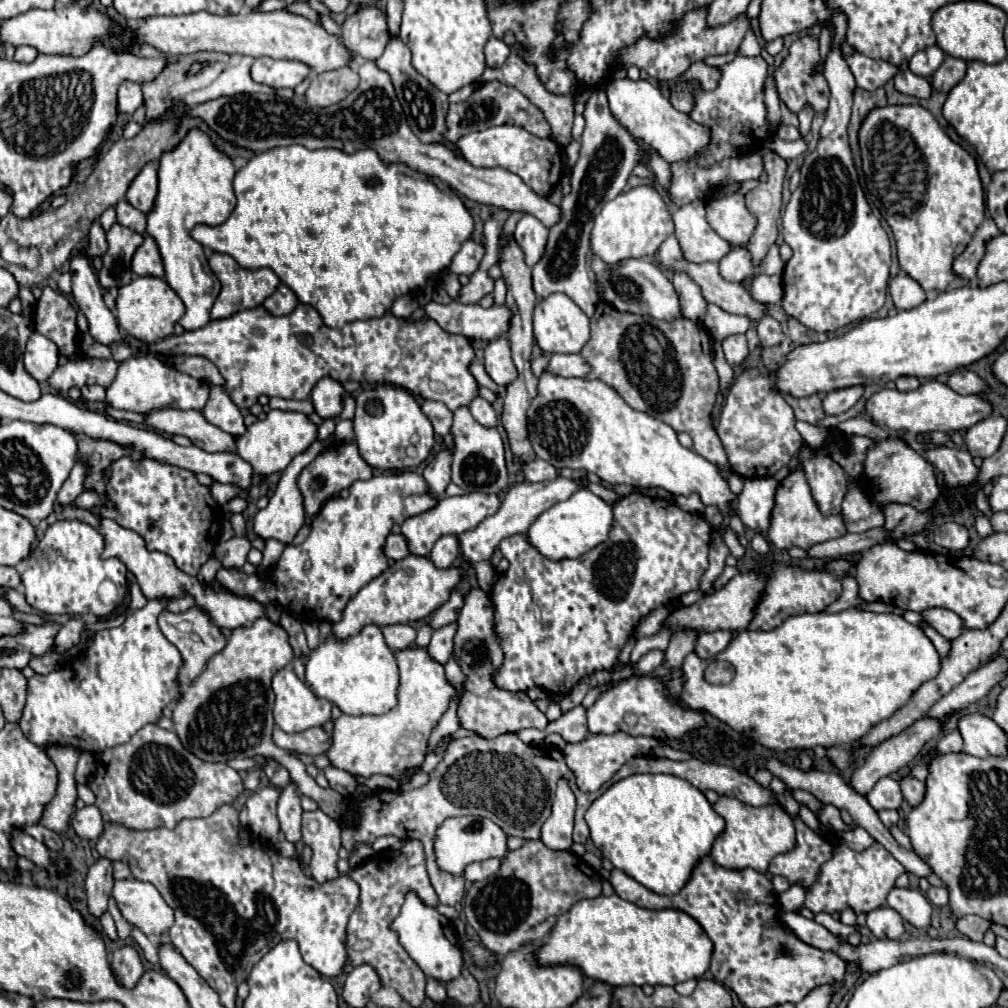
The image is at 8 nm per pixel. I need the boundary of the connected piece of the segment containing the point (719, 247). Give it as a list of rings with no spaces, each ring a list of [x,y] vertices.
[[[696,200],[678,208],[672,218],[676,226],[674,234],[688,262],[720,262],[724,254],[732,250],[732,246],[708,226],[704,200]]]

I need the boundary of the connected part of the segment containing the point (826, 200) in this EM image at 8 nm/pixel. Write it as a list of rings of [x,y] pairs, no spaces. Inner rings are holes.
[[[840,10],[832,12],[834,36],[830,42],[828,56],[824,60],[824,78],[830,86],[830,106],[826,112],[824,126],[820,128],[820,142],[816,152],[804,156],[804,164],[800,168],[800,186],[792,194],[786,212],[784,212],[784,242],[792,248],[792,258],[786,262],[782,274],[782,308],[786,314],[800,320],[804,326],[814,328],[818,332],[834,332],[852,322],[860,322],[872,316],[876,310],[884,306],[886,288],[888,288],[888,270],[890,270],[890,240],[886,230],[880,226],[880,220],[872,216],[872,210],[864,198],[864,192],[858,182],[856,168],[852,164],[850,148],[848,148],[848,120],[852,108],[852,94],[856,88],[856,80],[848,70],[846,58],[842,56],[844,34],[848,30],[848,18],[840,14]]]

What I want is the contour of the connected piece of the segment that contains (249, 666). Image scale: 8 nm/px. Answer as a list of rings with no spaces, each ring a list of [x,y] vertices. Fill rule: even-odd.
[[[260,618],[252,626],[236,628],[226,648],[208,660],[206,670],[192,680],[188,690],[176,702],[172,714],[174,732],[182,746],[204,762],[228,762],[256,754],[280,762],[300,786],[302,794],[316,800],[320,810],[334,820],[342,820],[346,798],[332,788],[320,788],[314,778],[308,776],[306,766],[286,750],[278,748],[272,740],[274,692],[270,682],[278,670],[292,662],[292,658],[294,652],[288,644],[288,634],[268,618]]]

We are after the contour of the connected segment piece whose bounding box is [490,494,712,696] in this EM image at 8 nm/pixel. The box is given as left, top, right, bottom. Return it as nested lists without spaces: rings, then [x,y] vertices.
[[[630,494],[626,498],[622,498],[616,506],[614,506],[614,528],[610,530],[610,536],[606,542],[598,544],[596,548],[592,548],[590,552],[586,552],[580,558],[564,558],[560,562],[552,562],[548,558],[544,558],[530,542],[526,534],[514,534],[508,536],[500,542],[500,550],[504,554],[504,558],[510,562],[510,568],[504,576],[498,578],[498,582],[494,584],[490,598],[494,604],[494,630],[496,636],[500,638],[500,646],[504,650],[504,660],[498,666],[498,670],[492,674],[492,682],[508,692],[526,692],[528,688],[542,688],[548,694],[570,694],[572,688],[584,678],[590,676],[596,670],[608,670],[612,668],[612,664],[616,662],[622,646],[628,642],[628,638],[632,636],[634,628],[640,624],[640,620],[644,616],[648,616],[654,608],[664,606],[672,596],[682,596],[686,592],[698,590],[700,584],[700,576],[702,572],[708,568],[708,550],[710,550],[710,540],[712,540],[712,526],[700,516],[700,514],[690,514],[684,512],[682,508],[678,508],[674,502],[670,500],[662,500],[662,498],[652,498],[652,496],[642,496],[642,494]]]

